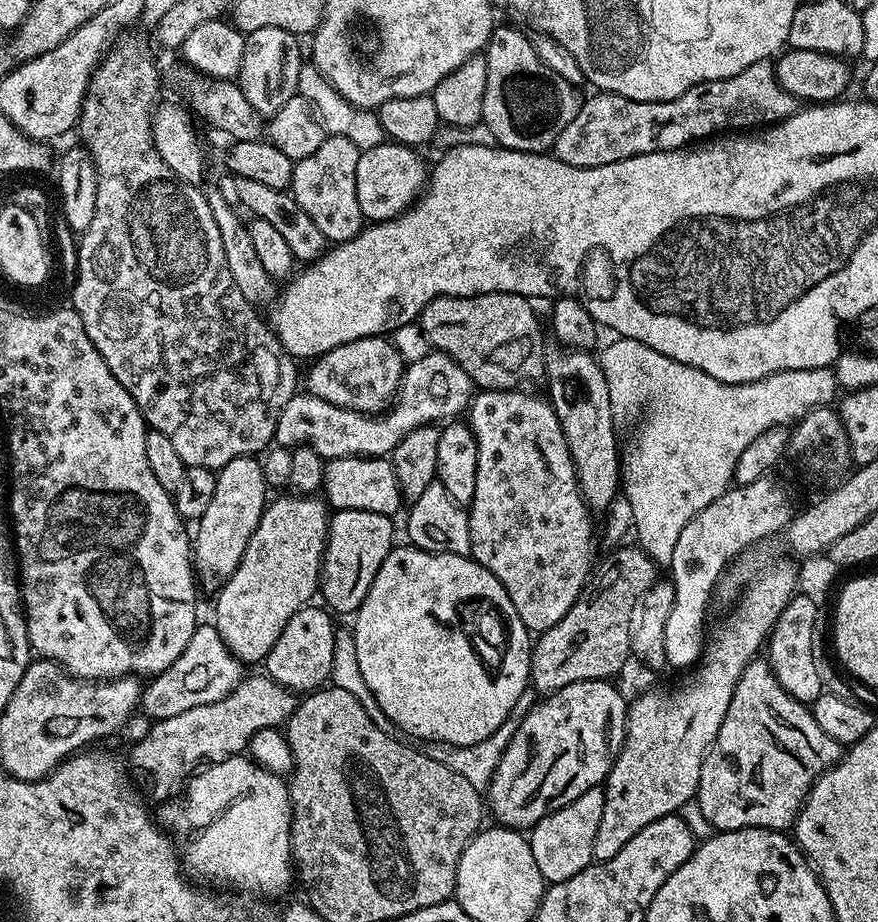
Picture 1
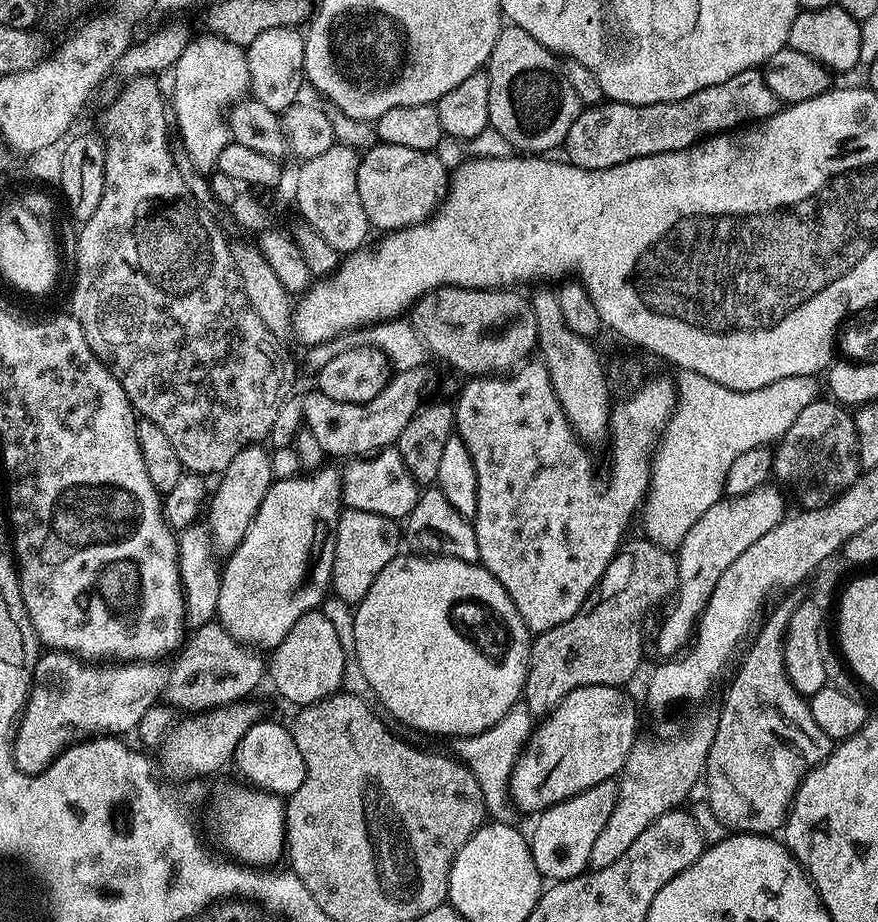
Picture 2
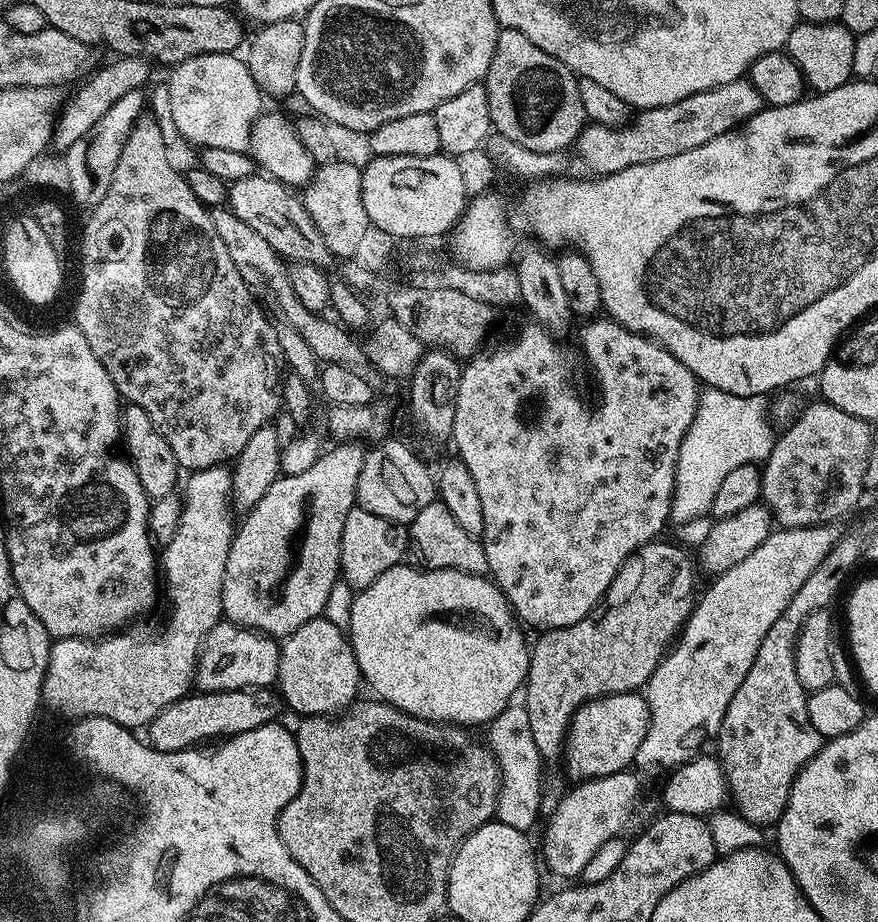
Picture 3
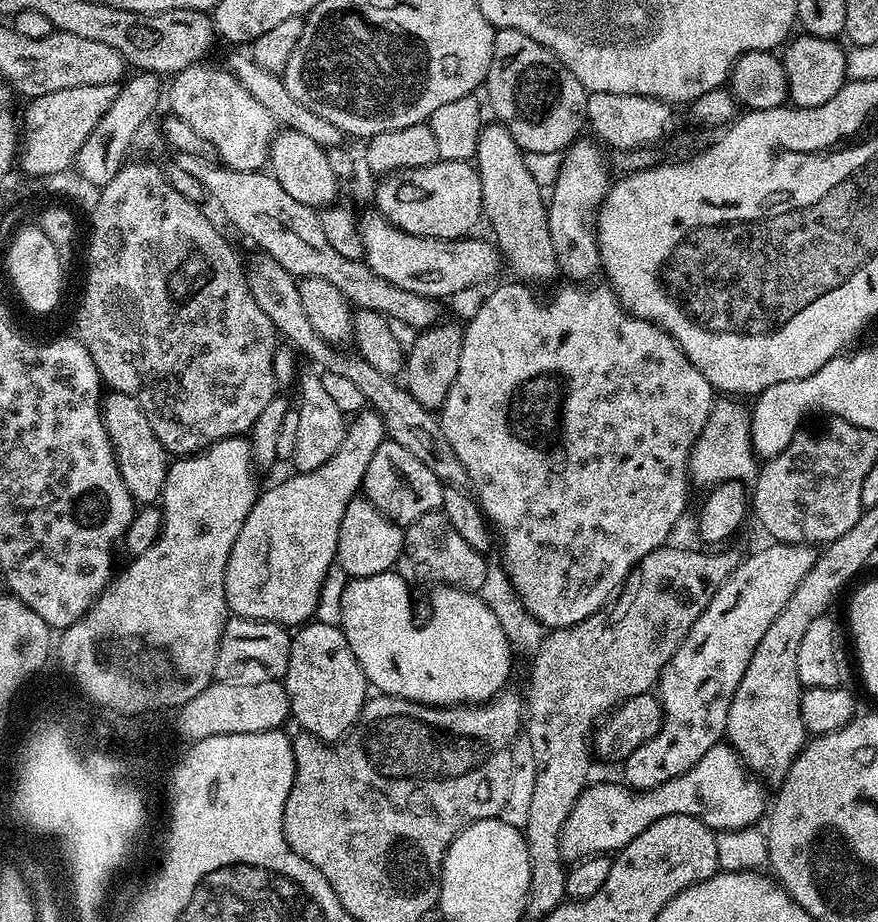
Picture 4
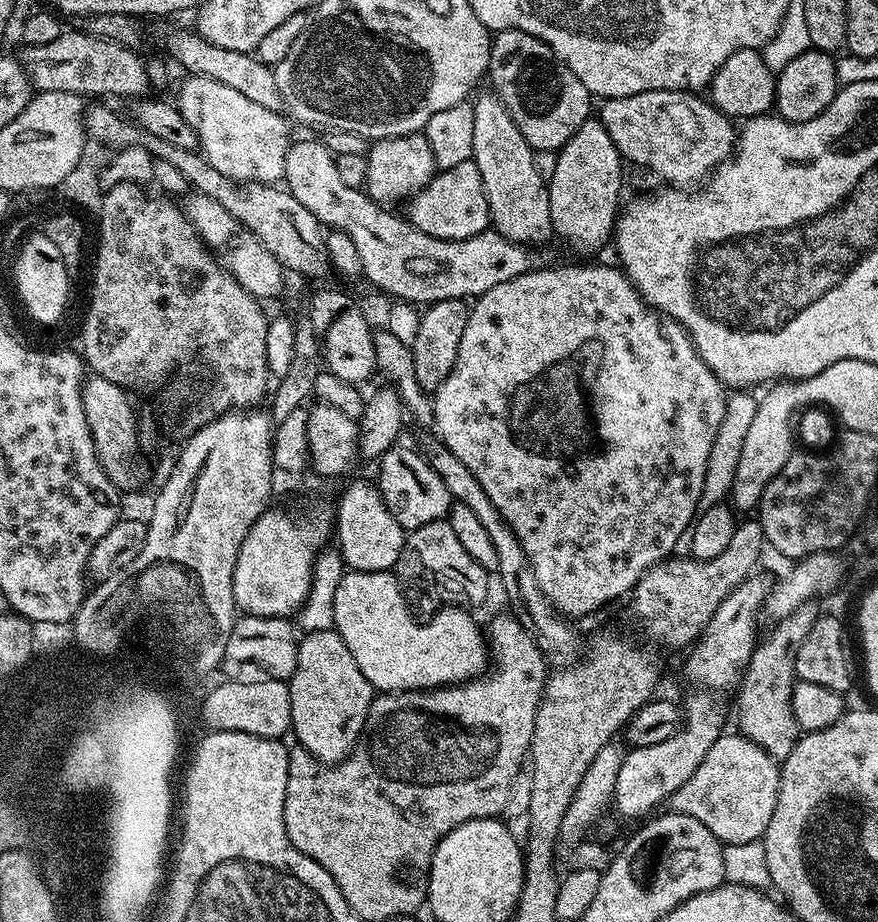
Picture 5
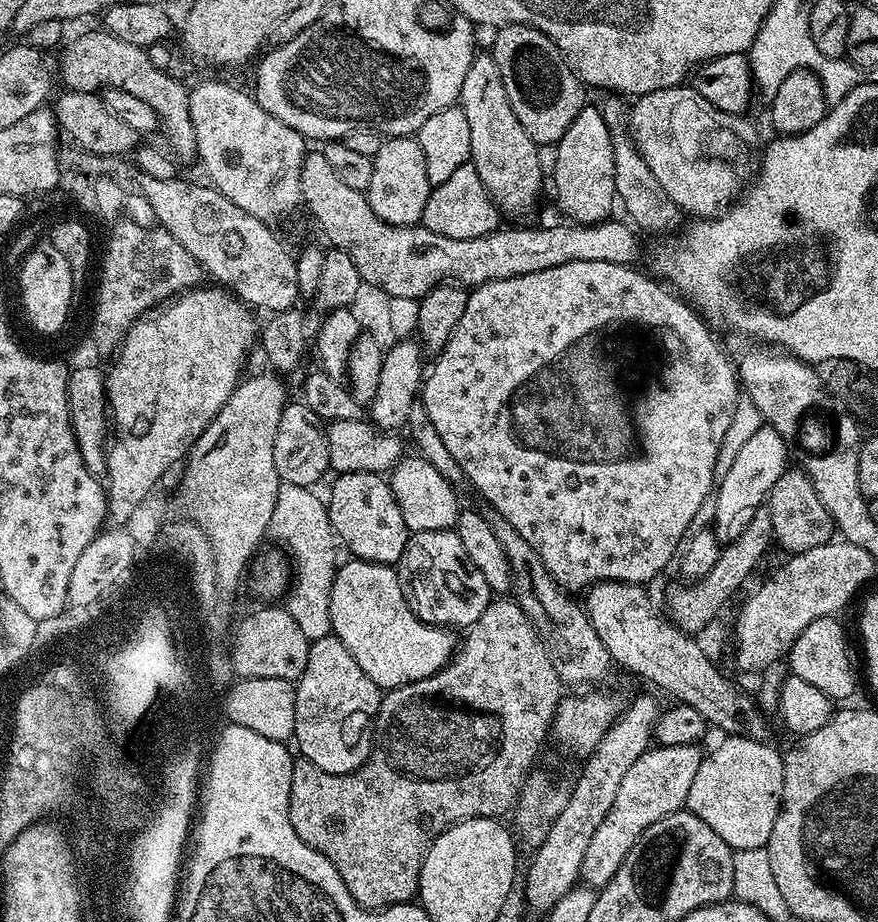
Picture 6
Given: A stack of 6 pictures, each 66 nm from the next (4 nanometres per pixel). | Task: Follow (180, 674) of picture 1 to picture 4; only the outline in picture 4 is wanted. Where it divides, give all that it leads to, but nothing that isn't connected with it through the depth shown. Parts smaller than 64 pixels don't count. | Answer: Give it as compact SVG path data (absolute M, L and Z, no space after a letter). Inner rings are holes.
M229 617L219 642L213 673L238 685L279 681L288 668L290 644L291 635L283 625Z

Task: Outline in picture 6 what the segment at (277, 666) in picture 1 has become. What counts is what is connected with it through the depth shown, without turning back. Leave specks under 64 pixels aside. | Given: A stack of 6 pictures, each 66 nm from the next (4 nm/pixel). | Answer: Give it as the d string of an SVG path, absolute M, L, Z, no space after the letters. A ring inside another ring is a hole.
M325 634L311 641L309 646L309 657L306 660L305 669L294 684L296 690L296 701L294 702L294 744L300 747L299 755L308 760L318 770L326 774L350 774L357 772L364 763L368 761L369 749L356 748L364 731L373 727L376 712L380 709L380 698L382 690L371 678L354 662L354 654L342 646L342 642L336 636Z

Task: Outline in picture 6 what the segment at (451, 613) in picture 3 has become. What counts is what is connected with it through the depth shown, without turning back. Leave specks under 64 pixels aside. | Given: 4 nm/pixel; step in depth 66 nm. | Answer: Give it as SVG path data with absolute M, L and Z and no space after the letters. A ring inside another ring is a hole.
M349 559L349 564L341 563L336 570L334 586L330 590L330 632L354 654L354 662L362 666L366 675L381 690L401 688L403 684L413 684L440 671L454 655L453 633L451 631L424 624L410 610L402 594L395 567L375 564L369 560Z

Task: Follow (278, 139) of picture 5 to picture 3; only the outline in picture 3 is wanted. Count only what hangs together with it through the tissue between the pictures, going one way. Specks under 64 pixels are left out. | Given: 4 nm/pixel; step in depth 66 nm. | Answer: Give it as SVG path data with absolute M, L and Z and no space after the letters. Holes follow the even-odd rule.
M215 52L214 54L198 54L197 56L191 56L181 62L181 64L175 65L171 69L172 72L168 76L168 116L172 119L172 124L189 140L192 144L197 144L197 149L203 150L206 148L217 148L218 150L236 150L238 152L248 152L250 142L250 130L252 124L262 114L262 107L260 108L260 100L262 101L262 93L258 85L254 82L254 78L250 74L247 63L243 59L239 60L239 55L231 52Z

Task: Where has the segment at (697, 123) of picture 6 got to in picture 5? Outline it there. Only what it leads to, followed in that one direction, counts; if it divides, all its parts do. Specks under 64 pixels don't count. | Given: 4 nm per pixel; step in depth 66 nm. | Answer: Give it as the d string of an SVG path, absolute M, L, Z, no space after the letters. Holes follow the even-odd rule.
M650 90L639 92L637 96L605 99L601 104L604 105L601 108L599 105L598 119L612 135L621 157L629 165L641 164L649 168L664 179L661 181L665 185L673 188L688 190L703 184L716 167L732 155L738 144L733 121L692 90Z

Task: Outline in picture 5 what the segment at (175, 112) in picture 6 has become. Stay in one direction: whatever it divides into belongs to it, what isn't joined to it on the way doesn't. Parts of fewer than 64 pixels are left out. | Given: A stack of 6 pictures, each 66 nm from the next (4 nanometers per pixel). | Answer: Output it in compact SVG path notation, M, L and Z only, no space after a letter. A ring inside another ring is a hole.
M61 31L54 42L46 42L46 46L37 48L25 47L24 53L18 56L21 64L24 66L24 72L32 82L32 87L36 92L69 92L78 94L85 98L108 98L104 96L136 96L143 95L144 91L150 88L148 82L148 70L145 61L141 58L140 52L122 46L113 40L107 40L101 36L91 36L88 31L80 32Z

